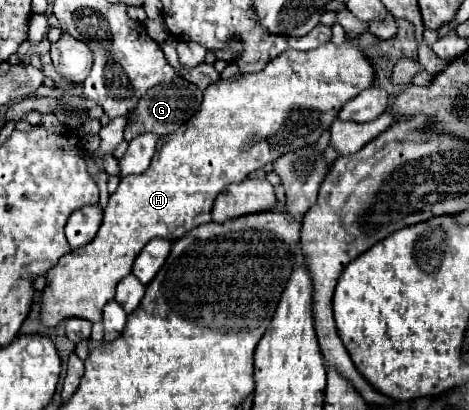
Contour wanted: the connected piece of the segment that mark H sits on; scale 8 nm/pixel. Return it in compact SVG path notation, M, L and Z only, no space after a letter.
M348 39L336 47L334 43L322 43L322 47L314 49L314 51L284 51L278 59L272 59L262 71L258 73L238 73L230 79L218 79L218 83L212 83L206 91L204 91L204 101L202 101L202 107L200 111L186 123L186 127L180 127L178 131L158 139L158 147L156 147L156 153L154 153L154 159L152 159L152 165L148 167L148 171L140 173L140 175L130 175L130 177L122 177L120 179L120 185L118 189L110 195L108 199L108 205L106 205L106 219L102 221L100 225L100 231L98 235L92 239L92 243L84 245L82 249L72 249L70 253L66 253L60 263L56 267L52 267L48 273L46 273L46 287L42 291L42 307L40 307L40 321L46 325L46 327L56 327L62 319L72 319L72 317L78 317L78 319L88 319L88 321L102 321L102 309L106 305L106 301L114 299L114 291L116 291L116 285L120 279L124 279L126 275L130 275L132 271L132 263L134 259L138 257L138 253L142 251L142 247L154 239L154 237L164 237L164 239L170 239L170 241L176 241L180 239L182 235L186 235L186 231L202 225L202 223L208 223L212 221L210 217L210 209L212 209L212 203L214 203L214 197L230 183L240 183L244 181L252 171L256 169L262 169L266 163L272 163L274 159L278 159L278 155L284 155L286 151L296 151L298 147L304 147L308 143L314 143L320 139L322 131L326 127L330 127L330 123L334 121L334 117L338 115L338 111L342 109L342 105L346 101L350 101L352 97L356 97L360 91L372 87L372 79L374 79L374 69L372 65L368 63L368 59L362 55L360 47L356 45L356 39Z

